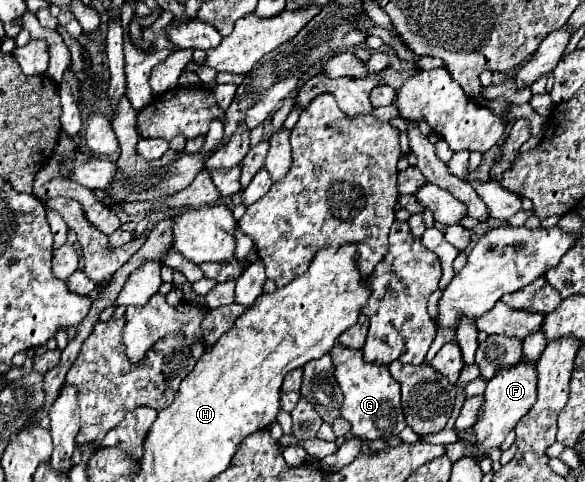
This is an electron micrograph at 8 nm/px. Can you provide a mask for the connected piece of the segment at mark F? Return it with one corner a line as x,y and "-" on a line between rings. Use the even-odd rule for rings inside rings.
526,359
518,361
516,365
512,365
512,369
500,371
496,377
492,377
488,381
488,387
484,391
486,403
484,403
484,409
480,411
480,421
476,421
476,425
474,425
476,437
480,439
474,445
478,451
486,453
486,449
490,449
490,447
500,447
504,437
532,409
532,405
536,403
536,381
538,381
536,365
528,363

